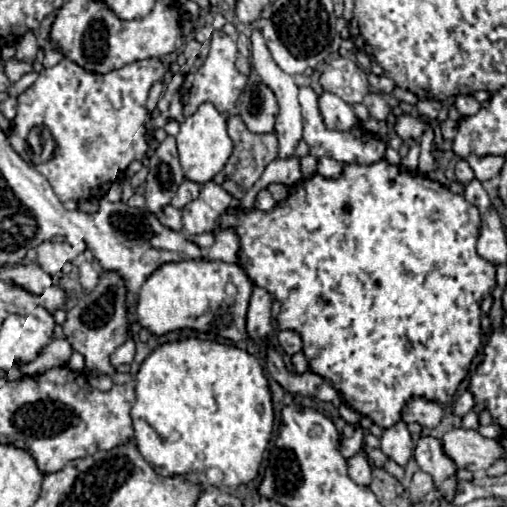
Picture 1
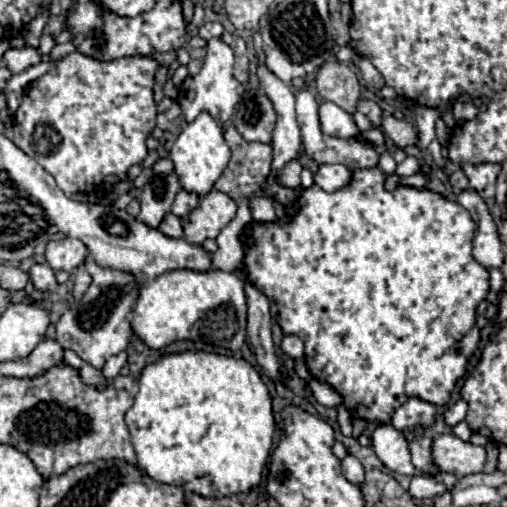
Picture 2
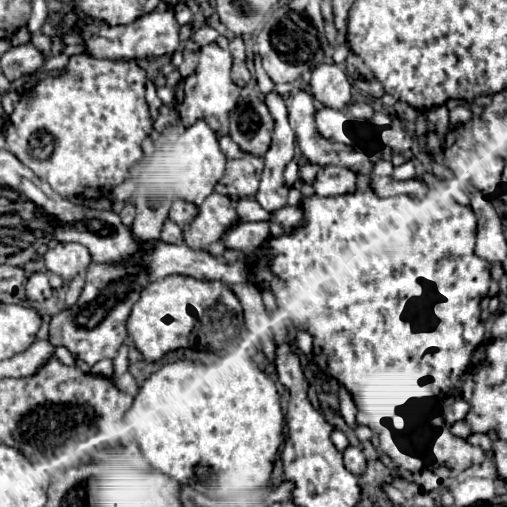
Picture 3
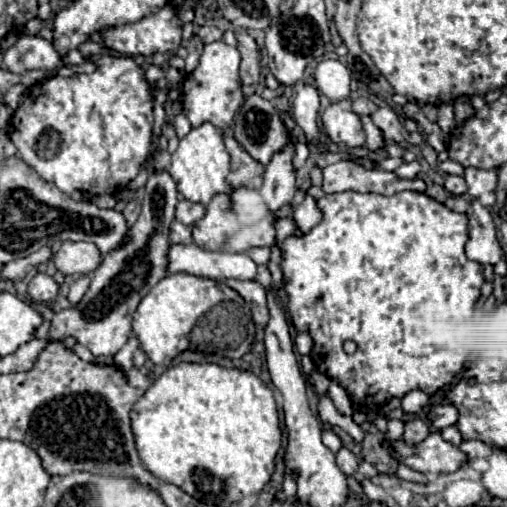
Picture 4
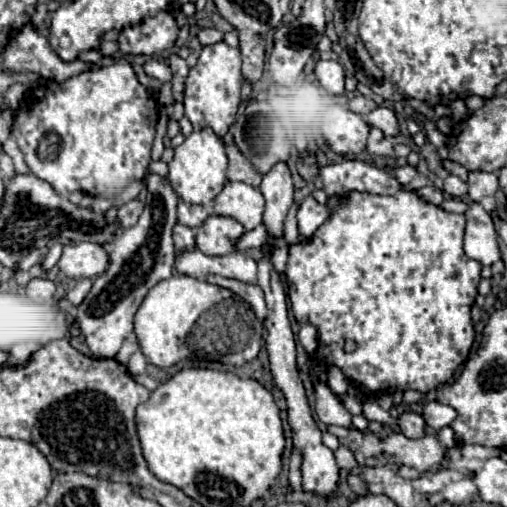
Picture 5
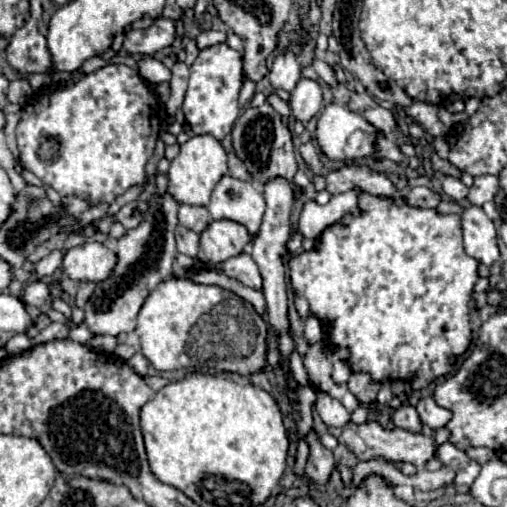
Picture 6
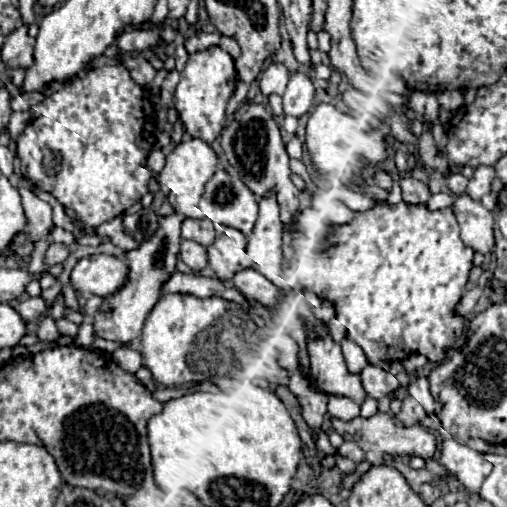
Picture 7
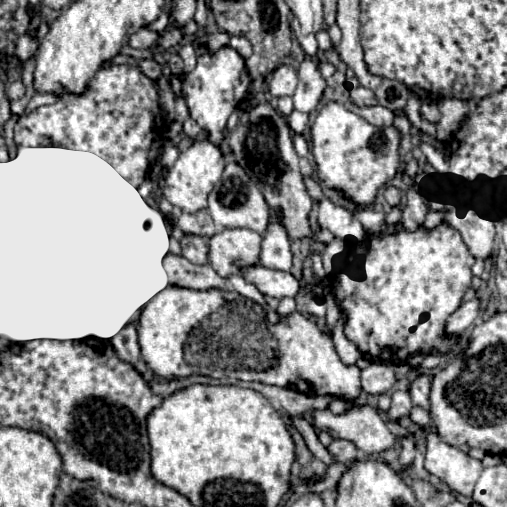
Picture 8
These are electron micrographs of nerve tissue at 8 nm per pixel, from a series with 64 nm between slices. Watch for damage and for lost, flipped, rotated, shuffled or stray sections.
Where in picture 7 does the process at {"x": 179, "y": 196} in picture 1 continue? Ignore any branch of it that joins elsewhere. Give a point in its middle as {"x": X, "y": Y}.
{"x": 201, "y": 231}

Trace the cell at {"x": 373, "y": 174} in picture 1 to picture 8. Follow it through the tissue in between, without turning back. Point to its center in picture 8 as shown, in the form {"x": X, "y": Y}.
{"x": 398, "y": 292}

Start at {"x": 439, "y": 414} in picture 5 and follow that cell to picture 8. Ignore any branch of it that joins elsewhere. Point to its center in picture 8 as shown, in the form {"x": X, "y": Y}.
{"x": 420, "y": 387}

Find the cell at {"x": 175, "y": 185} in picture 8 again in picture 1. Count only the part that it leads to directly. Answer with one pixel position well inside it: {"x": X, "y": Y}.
{"x": 204, "y": 144}

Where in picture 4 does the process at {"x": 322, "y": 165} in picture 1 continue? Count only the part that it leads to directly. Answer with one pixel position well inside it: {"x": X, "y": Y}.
{"x": 349, "y": 176}

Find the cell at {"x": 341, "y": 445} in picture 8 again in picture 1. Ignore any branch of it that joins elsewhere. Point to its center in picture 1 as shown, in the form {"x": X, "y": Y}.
{"x": 359, "y": 469}

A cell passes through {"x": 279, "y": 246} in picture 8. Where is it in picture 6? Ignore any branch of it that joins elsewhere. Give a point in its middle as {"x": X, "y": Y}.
{"x": 269, "y": 246}

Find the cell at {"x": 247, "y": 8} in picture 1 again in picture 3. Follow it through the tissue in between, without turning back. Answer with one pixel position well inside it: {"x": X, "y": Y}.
{"x": 243, "y": 2}

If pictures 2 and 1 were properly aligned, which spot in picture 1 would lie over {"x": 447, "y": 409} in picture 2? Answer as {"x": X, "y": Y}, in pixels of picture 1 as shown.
{"x": 451, "y": 403}

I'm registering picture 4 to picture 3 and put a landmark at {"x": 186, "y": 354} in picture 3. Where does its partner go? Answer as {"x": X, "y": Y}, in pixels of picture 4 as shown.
{"x": 191, "y": 350}

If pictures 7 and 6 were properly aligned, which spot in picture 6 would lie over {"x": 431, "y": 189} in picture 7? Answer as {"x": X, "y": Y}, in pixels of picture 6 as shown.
{"x": 434, "y": 199}

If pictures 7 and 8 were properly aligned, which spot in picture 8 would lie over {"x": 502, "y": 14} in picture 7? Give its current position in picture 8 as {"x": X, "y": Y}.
{"x": 505, "y": 24}

